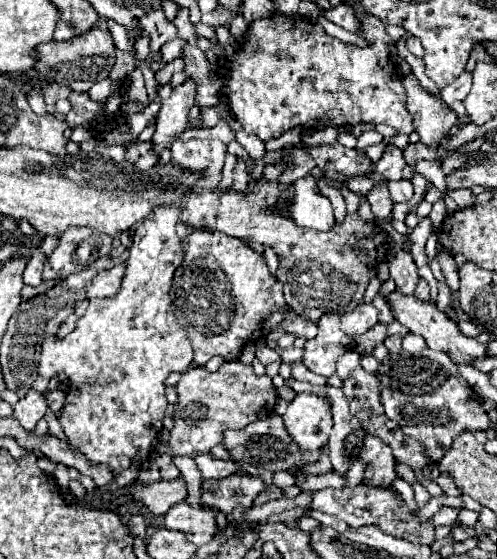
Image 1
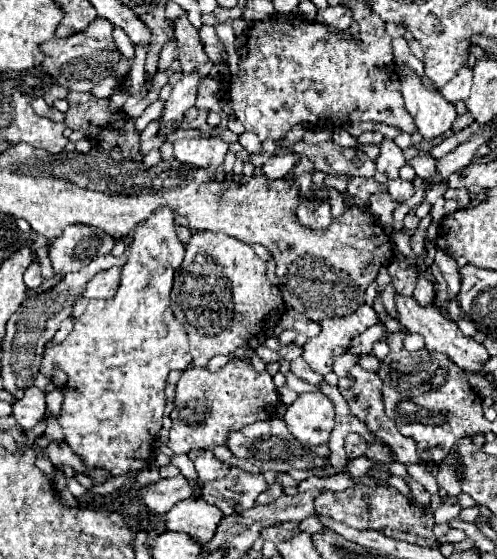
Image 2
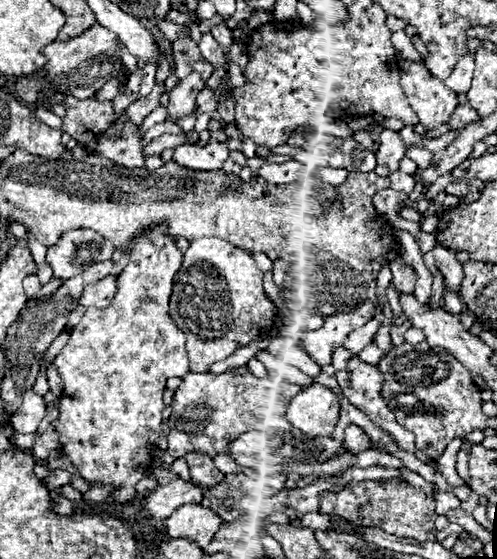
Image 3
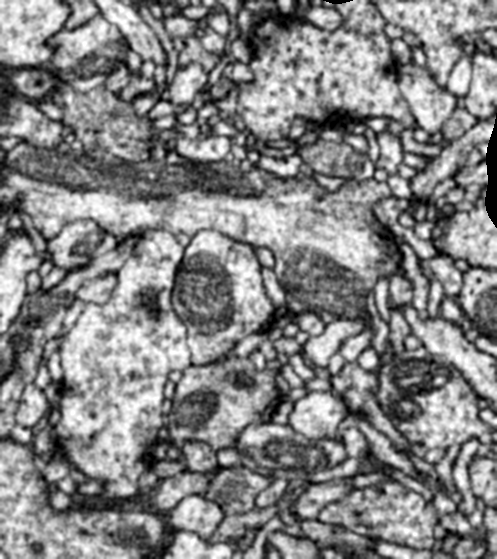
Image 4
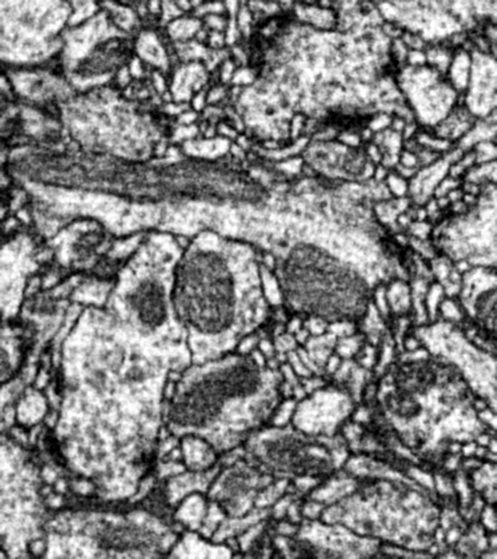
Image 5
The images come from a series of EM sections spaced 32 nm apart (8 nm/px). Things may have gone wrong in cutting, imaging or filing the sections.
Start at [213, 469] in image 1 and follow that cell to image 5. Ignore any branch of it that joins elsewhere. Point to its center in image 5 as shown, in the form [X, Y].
[198, 456]

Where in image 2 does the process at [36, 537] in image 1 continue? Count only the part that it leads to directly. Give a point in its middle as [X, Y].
[13, 508]

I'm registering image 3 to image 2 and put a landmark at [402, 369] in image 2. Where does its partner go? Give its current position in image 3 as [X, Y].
[403, 362]

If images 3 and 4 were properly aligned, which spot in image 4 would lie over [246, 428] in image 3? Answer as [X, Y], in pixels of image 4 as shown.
[246, 421]

